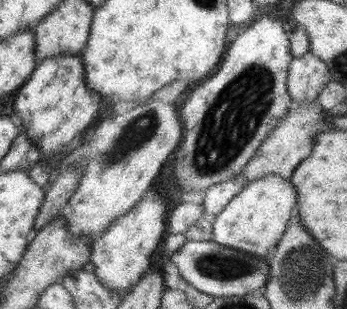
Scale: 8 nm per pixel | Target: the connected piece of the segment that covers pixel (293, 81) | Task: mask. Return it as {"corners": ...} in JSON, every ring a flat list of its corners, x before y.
{"corners":[[310,51,295,57,288,67,287,89,293,102,314,101,331,81,327,64]]}

